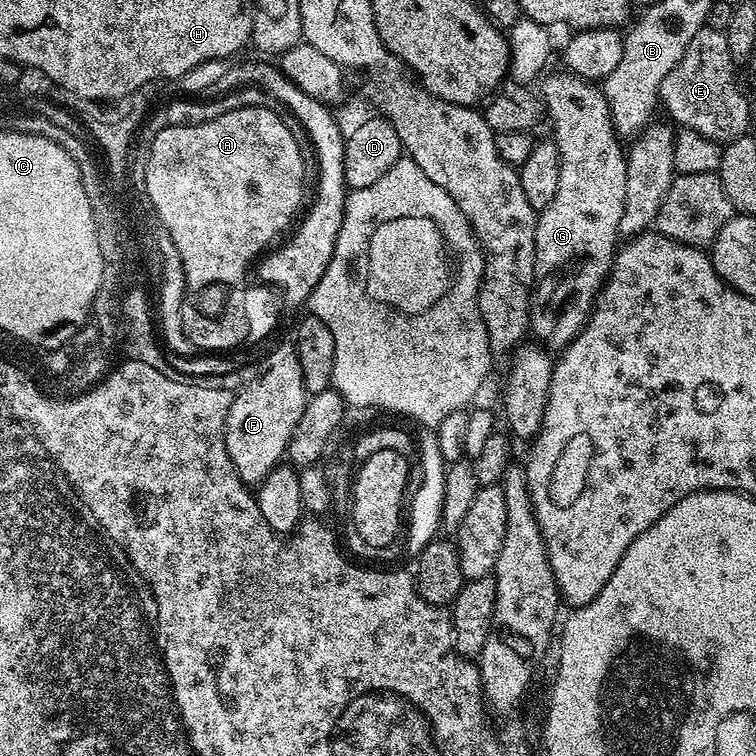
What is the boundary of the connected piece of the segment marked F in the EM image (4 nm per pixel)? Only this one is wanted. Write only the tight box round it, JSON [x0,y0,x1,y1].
[224,343,309,486]

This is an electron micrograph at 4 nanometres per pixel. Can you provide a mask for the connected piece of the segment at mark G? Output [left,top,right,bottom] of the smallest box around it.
[530,70,627,350]

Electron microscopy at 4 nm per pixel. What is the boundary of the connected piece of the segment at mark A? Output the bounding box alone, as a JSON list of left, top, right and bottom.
[145,104,304,294]

